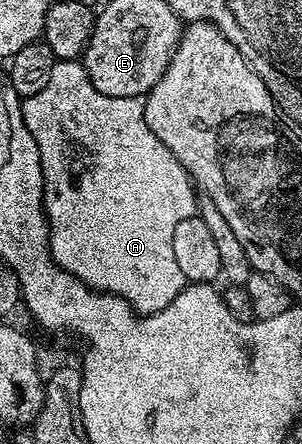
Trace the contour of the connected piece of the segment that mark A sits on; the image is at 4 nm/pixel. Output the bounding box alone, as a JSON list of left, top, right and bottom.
[21,59,198,316]

